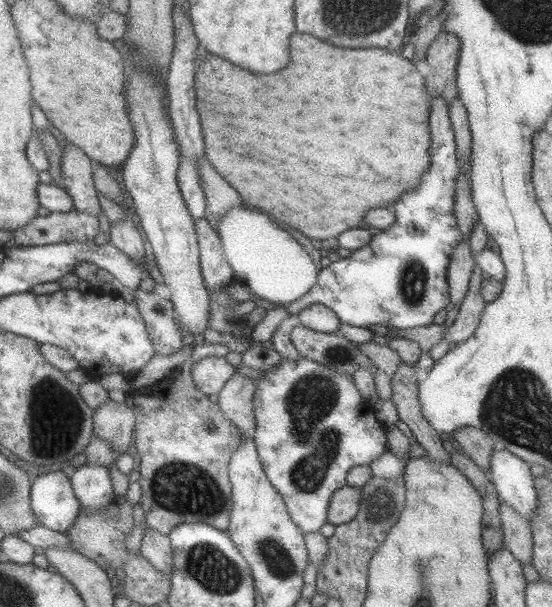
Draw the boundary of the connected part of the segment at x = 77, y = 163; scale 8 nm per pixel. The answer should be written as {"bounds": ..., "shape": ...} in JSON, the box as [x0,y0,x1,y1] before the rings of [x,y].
{"bounds":[61,144,101,218],"shape":[[[67,144],[62,148],[61,166],[67,192],[75,207],[98,218],[101,207],[93,180],[93,161],[80,148]]]}

